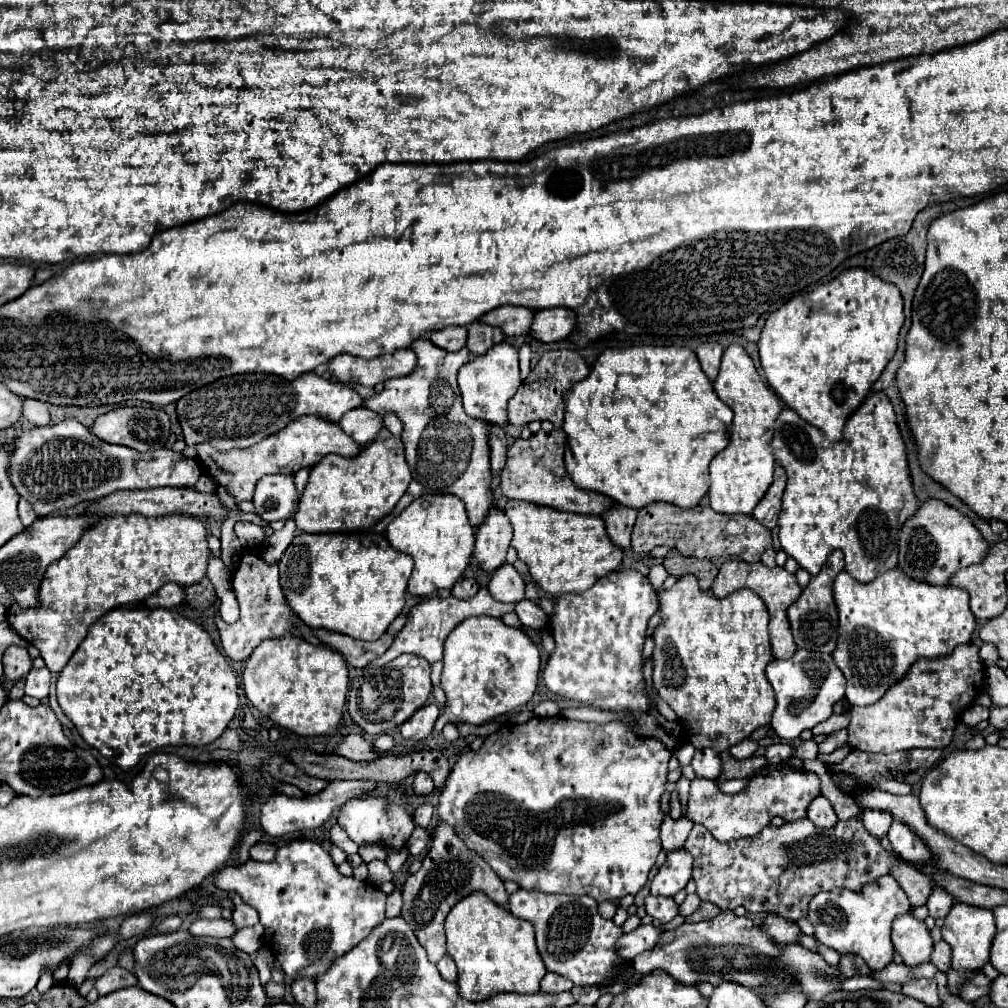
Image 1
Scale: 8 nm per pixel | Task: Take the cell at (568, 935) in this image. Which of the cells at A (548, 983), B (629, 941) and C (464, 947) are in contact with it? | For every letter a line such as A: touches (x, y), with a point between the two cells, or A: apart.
A: touches (562, 975)
B: touches (615, 950)
C: touches (534, 934)

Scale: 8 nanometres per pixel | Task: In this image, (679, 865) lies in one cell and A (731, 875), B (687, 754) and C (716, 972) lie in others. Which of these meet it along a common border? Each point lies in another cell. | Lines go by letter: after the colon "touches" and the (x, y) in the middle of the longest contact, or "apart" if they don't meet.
A: touches (692, 860)
B: apart
C: apart

